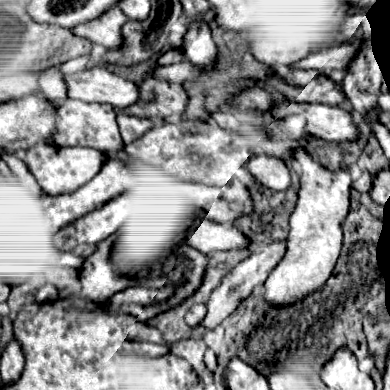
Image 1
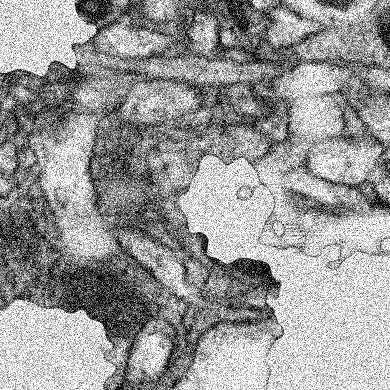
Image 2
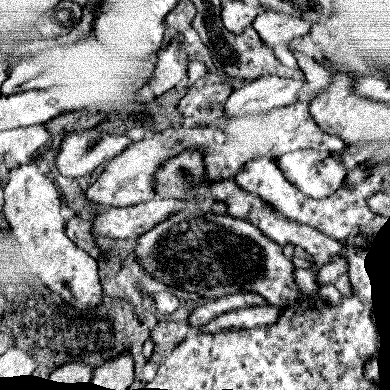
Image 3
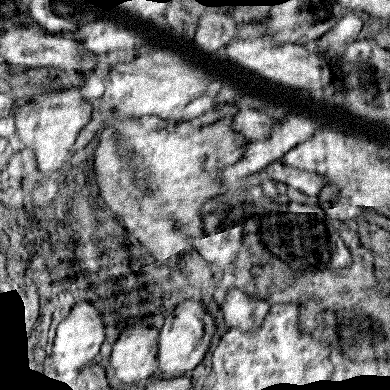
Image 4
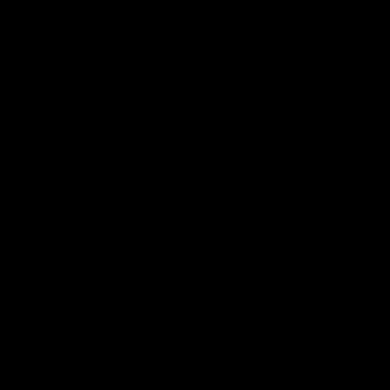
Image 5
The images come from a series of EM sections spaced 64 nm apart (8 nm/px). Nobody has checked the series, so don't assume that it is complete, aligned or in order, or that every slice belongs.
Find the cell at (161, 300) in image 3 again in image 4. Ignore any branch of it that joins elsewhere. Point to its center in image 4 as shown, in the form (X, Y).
(158, 177)

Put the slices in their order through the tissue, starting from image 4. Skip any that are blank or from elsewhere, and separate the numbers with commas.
4, 2, 1, 3

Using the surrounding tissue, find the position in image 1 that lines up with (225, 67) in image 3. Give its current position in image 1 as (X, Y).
(147, 60)

